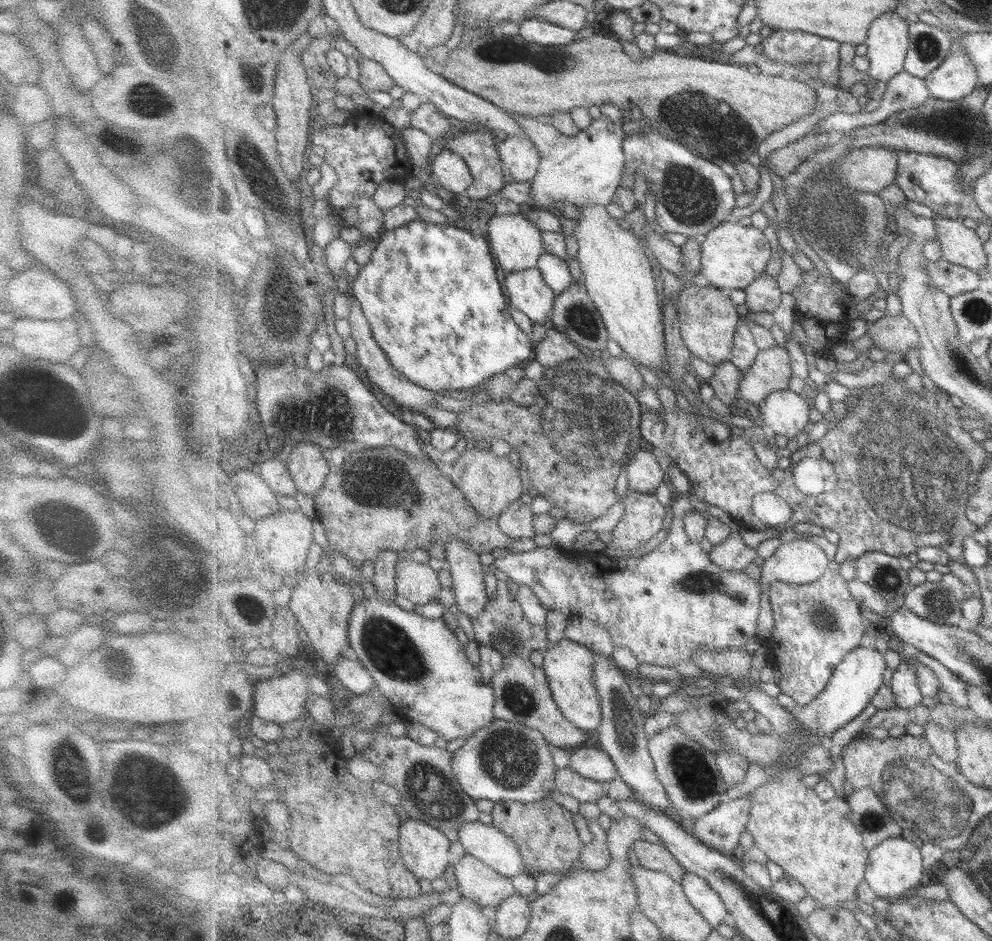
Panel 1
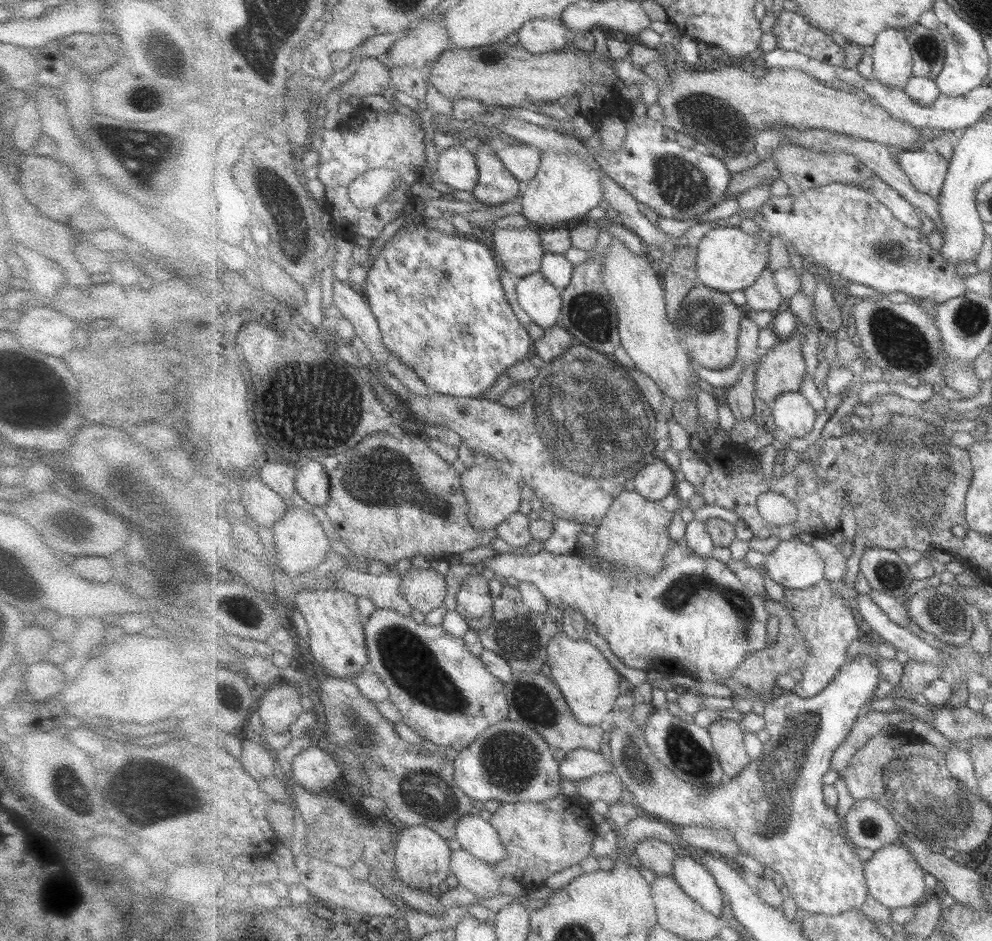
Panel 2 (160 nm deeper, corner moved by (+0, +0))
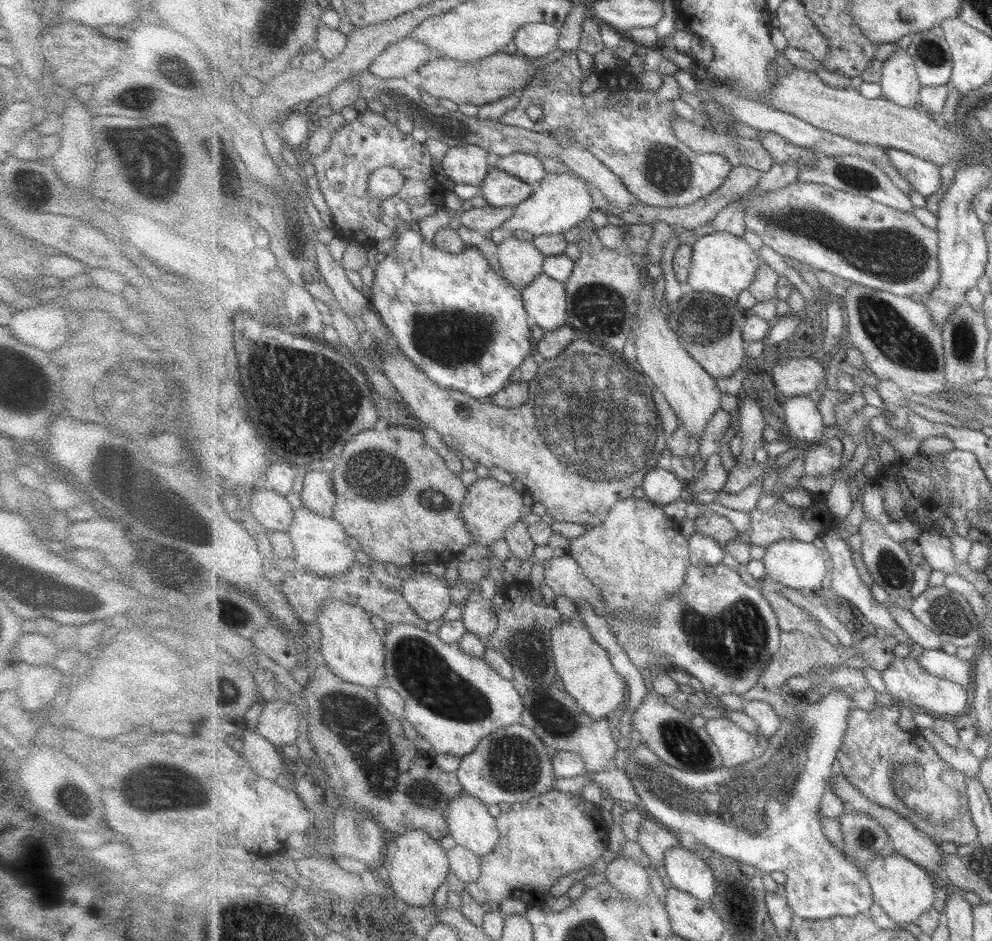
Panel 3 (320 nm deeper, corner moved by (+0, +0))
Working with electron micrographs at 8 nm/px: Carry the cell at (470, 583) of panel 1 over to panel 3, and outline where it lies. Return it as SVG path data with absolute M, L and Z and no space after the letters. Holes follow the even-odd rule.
M471 594L465 603L462 621L467 630L476 634L483 642L489 642L498 629L498 614L488 599L478 594Z

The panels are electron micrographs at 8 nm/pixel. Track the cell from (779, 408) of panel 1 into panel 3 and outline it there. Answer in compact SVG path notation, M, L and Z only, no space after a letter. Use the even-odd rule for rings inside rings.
M797 396L782 400L785 426L791 437L804 442L821 444L825 424L814 396Z

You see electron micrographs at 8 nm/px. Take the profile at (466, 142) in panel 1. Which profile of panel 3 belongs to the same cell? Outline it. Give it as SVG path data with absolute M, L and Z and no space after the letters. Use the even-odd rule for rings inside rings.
M491 165L490 173L480 187L483 198L489 205L497 208L516 207L525 202L535 191L535 187L530 183L515 178L515 175L495 165Z

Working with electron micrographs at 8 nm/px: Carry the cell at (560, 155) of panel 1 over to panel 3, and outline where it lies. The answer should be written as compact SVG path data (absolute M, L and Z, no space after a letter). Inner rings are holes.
M570 171L548 172L548 175L537 184L534 193L515 207L514 216L502 224L501 228L506 235L515 235L517 231L523 230L534 238L543 235L564 236L569 230L587 220L593 208L593 200L585 179Z

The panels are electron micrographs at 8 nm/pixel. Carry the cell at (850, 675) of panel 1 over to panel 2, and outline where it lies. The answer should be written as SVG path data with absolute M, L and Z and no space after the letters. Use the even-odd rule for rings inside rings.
M857 654L851 662L847 661L841 666L830 685L817 696L801 698L794 692L784 692L778 697L768 698L763 717L770 742L763 754L752 759L732 779L699 788L679 778L654 755L646 741L646 730L633 722L631 709L616 707L609 716L615 724L613 731L609 732L613 770L633 794L633 804L647 816L676 825L679 829L704 826L713 830L728 830L734 836L740 852L751 852L753 859L761 862L763 867L767 866L780 875L784 881L784 892L793 898L797 908L805 910L805 914L832 917L852 909L861 910L870 895L866 881L866 861L861 861L853 846L845 843L839 814L825 802L823 778L832 768L835 751L864 713L863 704L873 698L881 679L880 674L881 670L873 658Z

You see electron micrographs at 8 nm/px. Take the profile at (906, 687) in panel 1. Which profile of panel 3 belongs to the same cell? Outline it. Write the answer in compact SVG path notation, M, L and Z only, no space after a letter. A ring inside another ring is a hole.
M924 649L917 660L928 673L963 686L971 684L973 672L976 670L973 658L960 659L940 649Z

